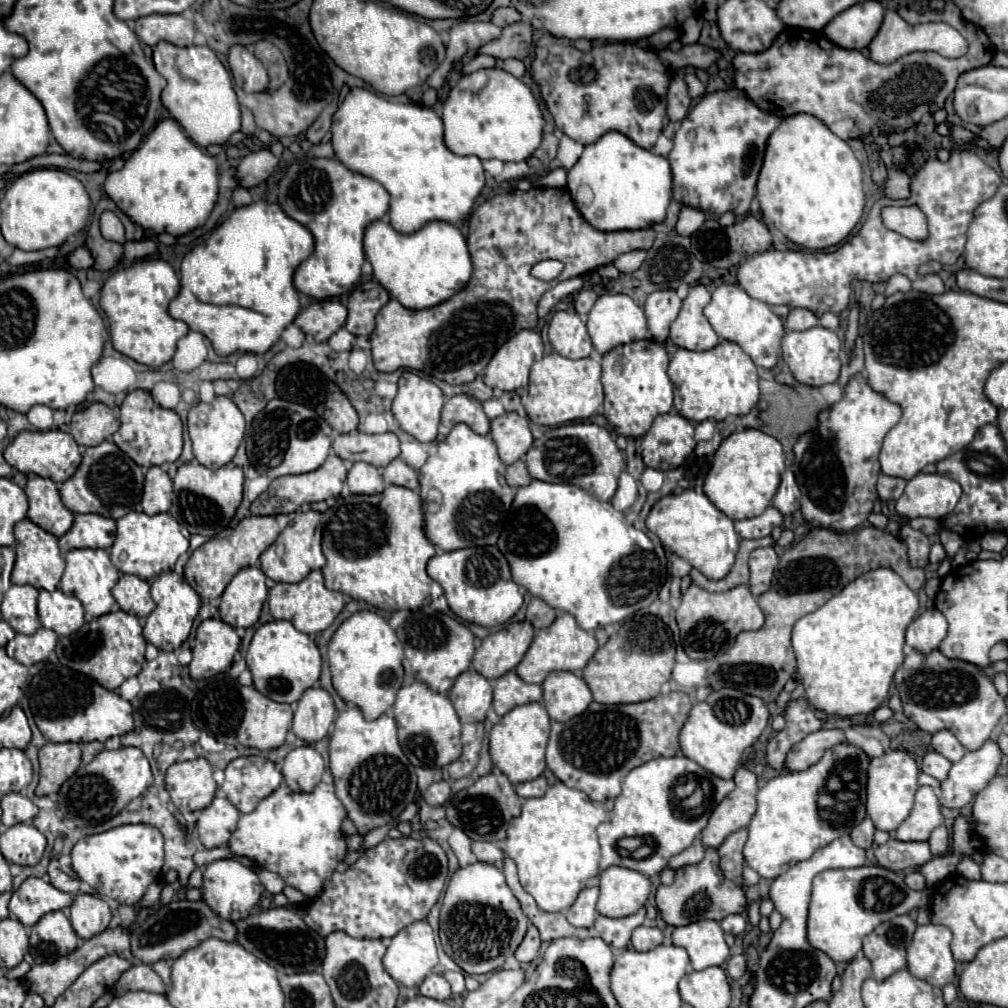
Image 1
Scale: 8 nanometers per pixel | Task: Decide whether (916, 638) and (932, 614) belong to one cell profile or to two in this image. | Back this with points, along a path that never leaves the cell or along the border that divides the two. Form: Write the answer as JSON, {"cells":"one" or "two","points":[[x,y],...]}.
{"cells":"one","points":[[925,627]]}

